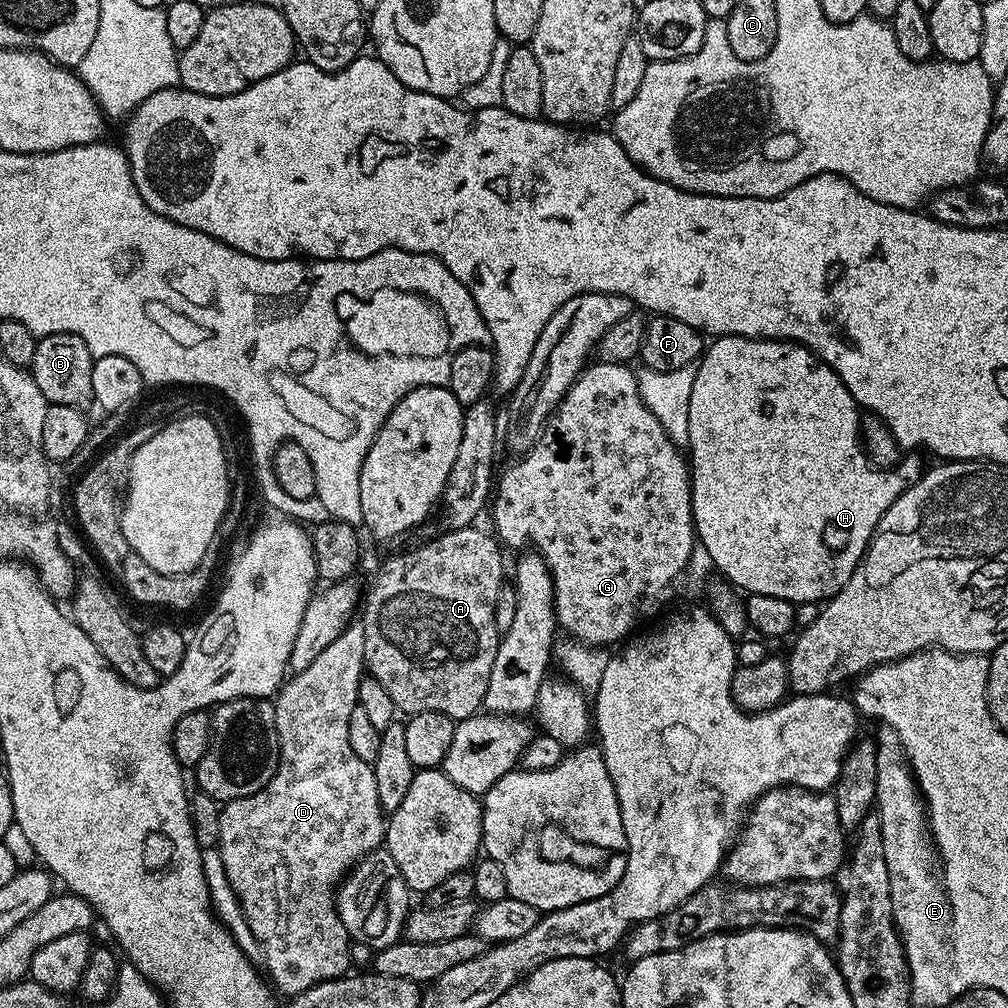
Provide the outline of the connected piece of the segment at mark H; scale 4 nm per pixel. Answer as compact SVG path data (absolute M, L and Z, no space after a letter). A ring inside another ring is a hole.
M718 336L715 337L705 347L698 363L695 365L696 373L694 374L694 387L690 390L690 430L688 431L687 451L690 453L690 475L692 477L692 527L696 529L696 539L699 544L706 546L706 554L710 554L713 569L717 573L721 572L723 579L727 583L735 586L744 594L770 594L770 598L786 598L791 604L799 605L802 603L824 602L842 590L842 586L846 586L846 582L850 578L850 574L854 574L856 565L860 559L864 557L864 553L868 550L868 543L872 540L872 534L876 531L878 522L882 518L882 514L886 514L886 510L890 510L892 503L908 489L911 484L918 482L922 473L925 471L926 464L919 460L919 455L905 459L903 462L896 464L895 467L877 468L868 457L868 453L862 450L861 437L861 417L856 417L858 413L858 405L854 397L850 394L850 390L846 390L846 386L842 382L842 378L838 378L838 374L828 364L823 364L821 360L812 355L810 349L804 347L799 342L791 340L761 340L759 336Z

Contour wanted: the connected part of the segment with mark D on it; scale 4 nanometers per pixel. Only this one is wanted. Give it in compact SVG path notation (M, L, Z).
M349 622L338 634L338 638L334 638L334 642L330 642L330 646L326 646L326 650L322 650L322 654L318 654L318 658L314 658L314 662L310 662L310 666L306 666L306 670L295 673L279 689L278 695L275 697L280 761L270 782L262 790L258 790L246 798L227 801L221 807L224 809L220 812L220 825L216 828L216 836L220 839L220 845L218 845L220 861L228 879L228 885L234 890L248 928L252 931L252 940L260 943L260 948L264 951L264 964L268 967L267 979L274 985L275 991L281 997L284 995L284 998L302 994L313 988L315 984L321 984L323 980L337 980L338 977L349 971L352 964L350 937L346 926L342 926L342 918L336 909L334 893L339 889L344 877L352 871L352 867L362 857L375 852L386 840L386 813L378 802L378 782L374 782L374 770L372 765L362 762L362 758L358 758L358 754L354 754L354 749L350 746L350 710L354 710L354 706L358 702L358 686L365 672L364 626L360 622Z

